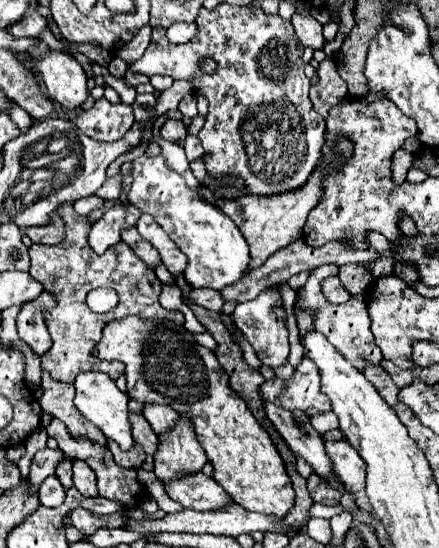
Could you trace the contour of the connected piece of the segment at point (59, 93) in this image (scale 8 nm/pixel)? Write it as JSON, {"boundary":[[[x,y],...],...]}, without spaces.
{"boundary":[[[48,50],[46,56],[36,60],[36,68],[42,72],[50,98],[68,110],[80,110],[88,92],[88,74],[82,64],[68,54]]]}

